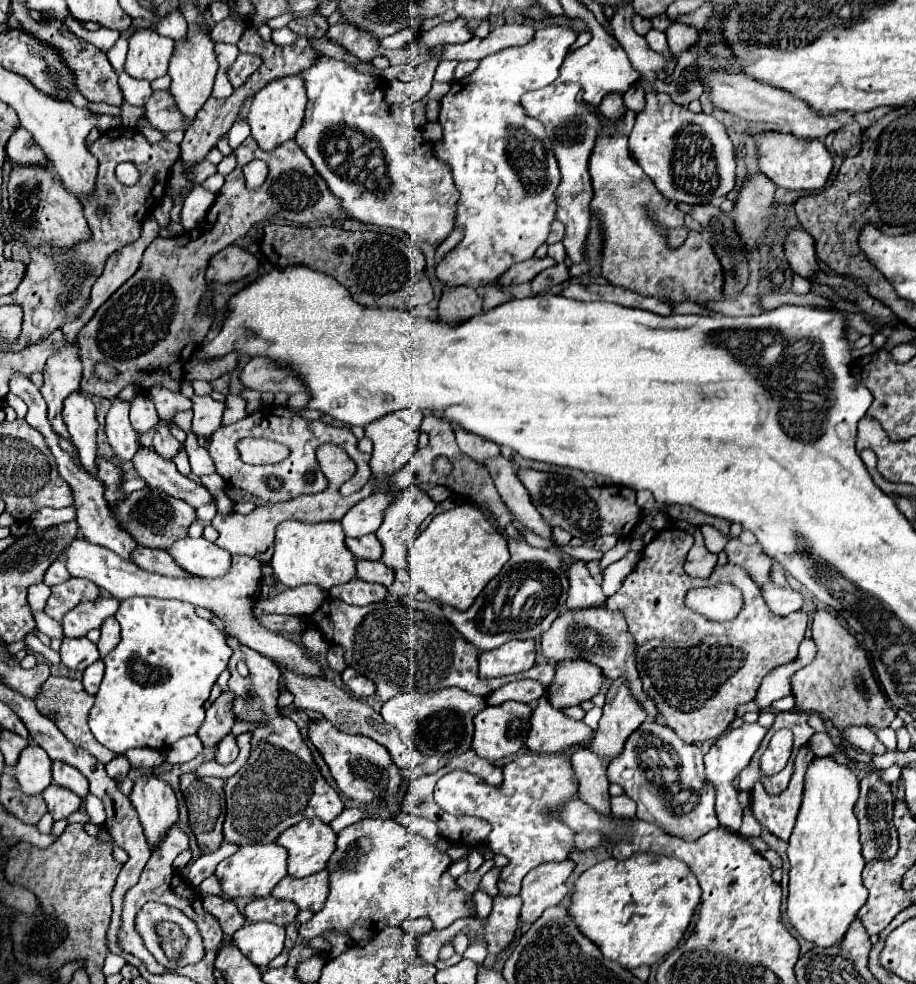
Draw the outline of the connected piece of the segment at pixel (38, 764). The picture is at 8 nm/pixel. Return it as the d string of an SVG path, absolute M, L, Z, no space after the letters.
M29 744L15 764L15 778L25 794L41 794L51 784L53 760L37 744Z

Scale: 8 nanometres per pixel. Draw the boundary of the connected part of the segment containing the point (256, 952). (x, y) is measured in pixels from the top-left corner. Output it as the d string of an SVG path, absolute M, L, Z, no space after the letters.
M257 922L239 928L233 934L233 940L251 962L263 966L283 952L283 936L285 928L279 928L273 922Z

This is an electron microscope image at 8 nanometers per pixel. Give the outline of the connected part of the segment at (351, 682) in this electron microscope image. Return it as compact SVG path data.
M345 668L341 672L341 680L349 688L349 692L357 698L367 698L367 696L373 696L373 692L375 692L375 684L369 682L365 676L355 674L355 670L351 670L351 668Z

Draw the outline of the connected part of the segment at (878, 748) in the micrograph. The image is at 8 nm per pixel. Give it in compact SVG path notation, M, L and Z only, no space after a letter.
M849 728L843 732L843 738L853 744L855 748L869 752L869 754L885 754L887 748L883 746L883 742L875 736L875 732L871 728Z

